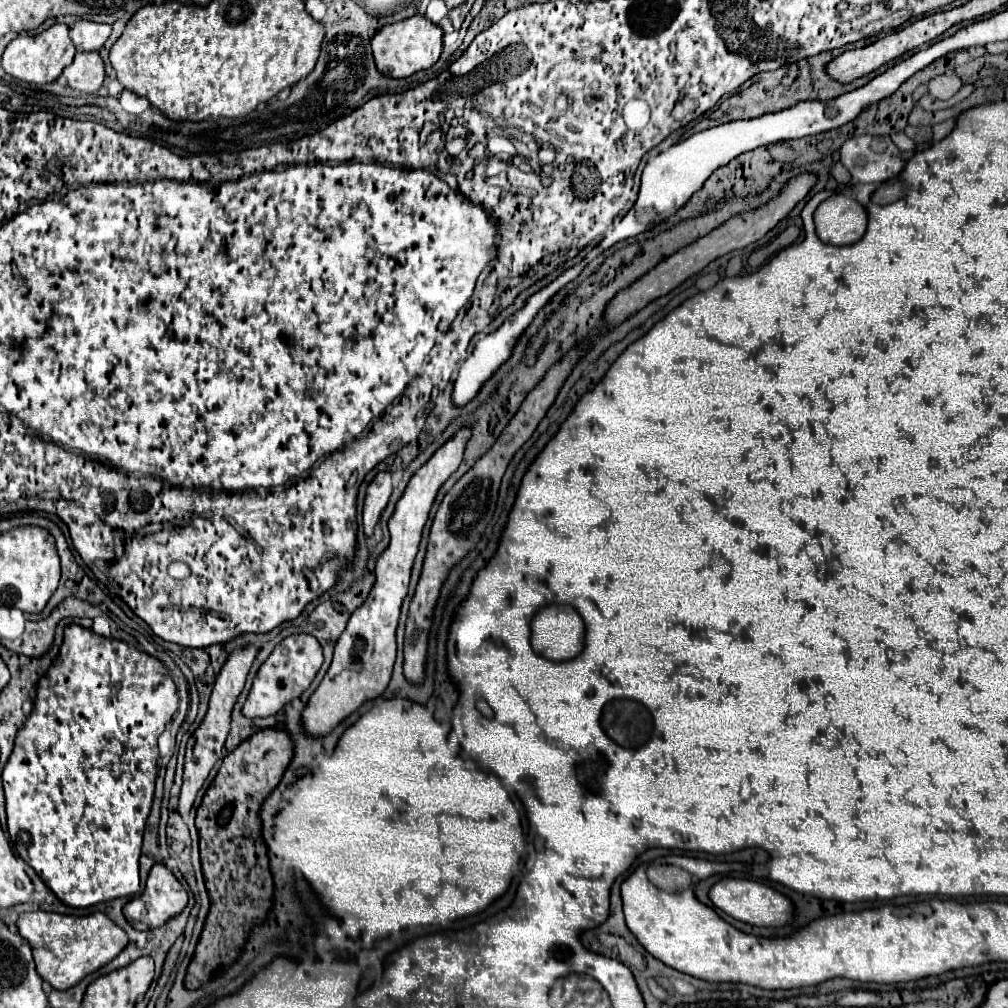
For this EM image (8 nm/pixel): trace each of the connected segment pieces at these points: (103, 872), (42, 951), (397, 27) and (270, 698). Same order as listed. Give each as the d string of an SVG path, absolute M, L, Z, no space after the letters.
M71 624L65 628L65 640L59 650L59 656L51 664L49 672L39 680L35 693L35 708L27 722L23 724L21 732L17 734L17 744L13 748L13 756L9 756L9 764L5 764L3 772L3 788L7 798L7 830L17 848L17 854L41 876L41 880L55 892L55 896L73 908L87 908L99 902L109 902L119 896L139 894L139 854L143 842L143 828L145 820L151 810L155 778L157 778L157 738L165 730L167 722L175 714L179 704L177 686L169 678L169 672L163 662L157 658L139 652L137 648L127 646L121 640L99 636L87 628Z
M27 912L17 920L19 934L33 948L37 972L57 990L67 990L87 974L113 960L127 944L127 934L101 912L89 916L63 916L55 912Z
M411 16L395 24L387 24L371 38L371 50L377 70L389 78L407 78L419 70L431 68L443 50L443 30L425 16Z
M311 634L287 636L283 642L279 642L273 648L271 656L261 664L261 668L253 680L253 688L243 706L243 714L249 718L255 718L255 716L263 718L263 716L271 716L271 714L279 712L287 702L291 702L293 698L299 698L309 688L309 684L313 682L321 664L323 664L323 650L321 650L319 642L315 640L315 636L311 636Z

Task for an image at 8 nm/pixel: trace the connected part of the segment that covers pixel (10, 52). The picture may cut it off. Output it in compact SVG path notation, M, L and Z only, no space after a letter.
M55 24L37 36L21 34L15 40L11 40L11 44L3 52L3 70L13 78L29 84L47 84L59 78L63 68L73 62L73 56L75 46L69 38L69 28L65 24Z

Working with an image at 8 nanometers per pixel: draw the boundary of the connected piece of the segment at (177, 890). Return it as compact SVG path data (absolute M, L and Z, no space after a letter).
M155 864L143 894L127 902L123 914L135 930L153 930L183 912L187 898L187 890L179 884L173 872L167 870L165 864Z

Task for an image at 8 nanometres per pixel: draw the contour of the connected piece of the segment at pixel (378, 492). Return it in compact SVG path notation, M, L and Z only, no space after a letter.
M379 472L367 486L363 504L363 530L367 538L373 536L379 514L387 506L387 500L391 496L391 488L391 472Z

